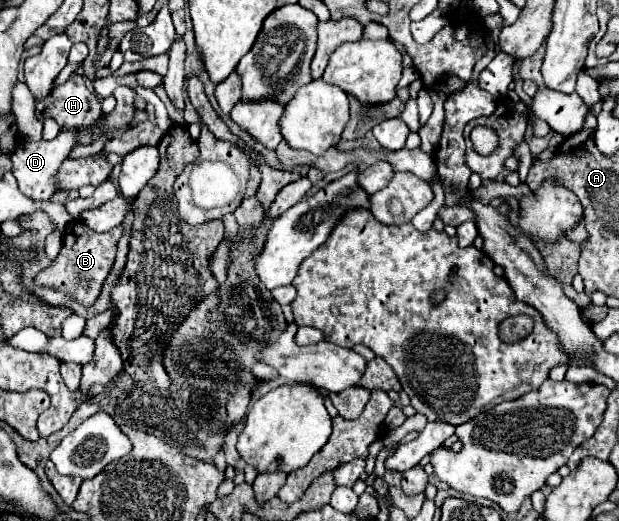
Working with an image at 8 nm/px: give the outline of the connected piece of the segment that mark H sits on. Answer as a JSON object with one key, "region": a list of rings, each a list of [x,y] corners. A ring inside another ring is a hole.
{"region":[[[72,74],[66,84],[54,88],[42,102],[36,104],[38,120],[52,116],[60,126],[76,128],[98,120],[102,114],[98,98],[90,92],[82,76]]]}

